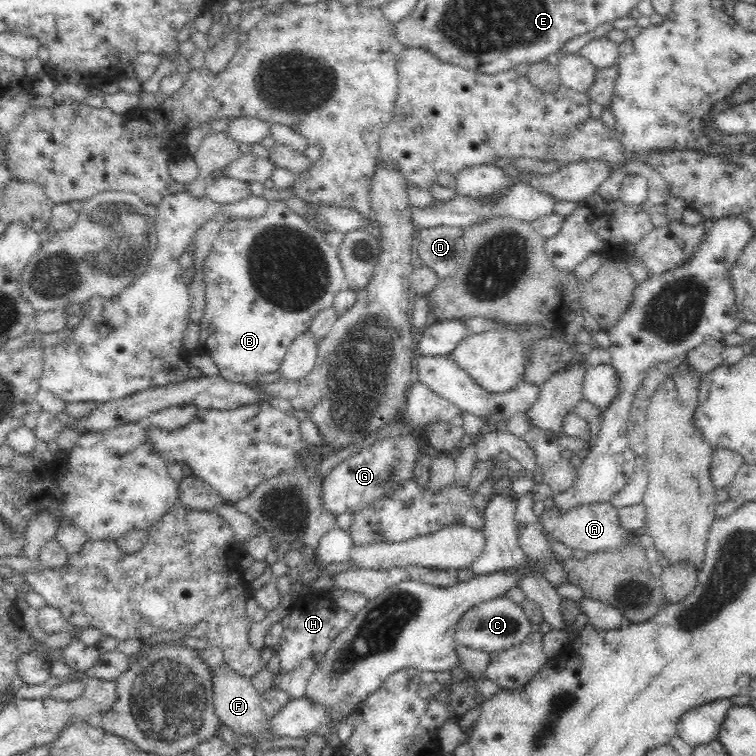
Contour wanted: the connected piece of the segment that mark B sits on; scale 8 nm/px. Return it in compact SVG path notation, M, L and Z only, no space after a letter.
M280 199L276 202L272 201L270 206L268 206L268 210L264 212L264 216L260 216L260 218L238 218L236 220L225 221L220 234L214 240L212 250L210 250L203 262L203 281L205 284L206 304L204 316L198 322L200 337L199 348L196 351L200 354L207 354L212 358L219 370L219 375L224 380L238 384L249 384L250 382L257 381L258 378L262 378L262 376L266 376L266 374L278 371L292 341L308 332L312 318L316 316L316 313L320 312L323 308L331 307L335 296L347 287L345 270L343 269L341 260L337 256L336 248L324 241L324 232L308 224L302 216L291 210Z

